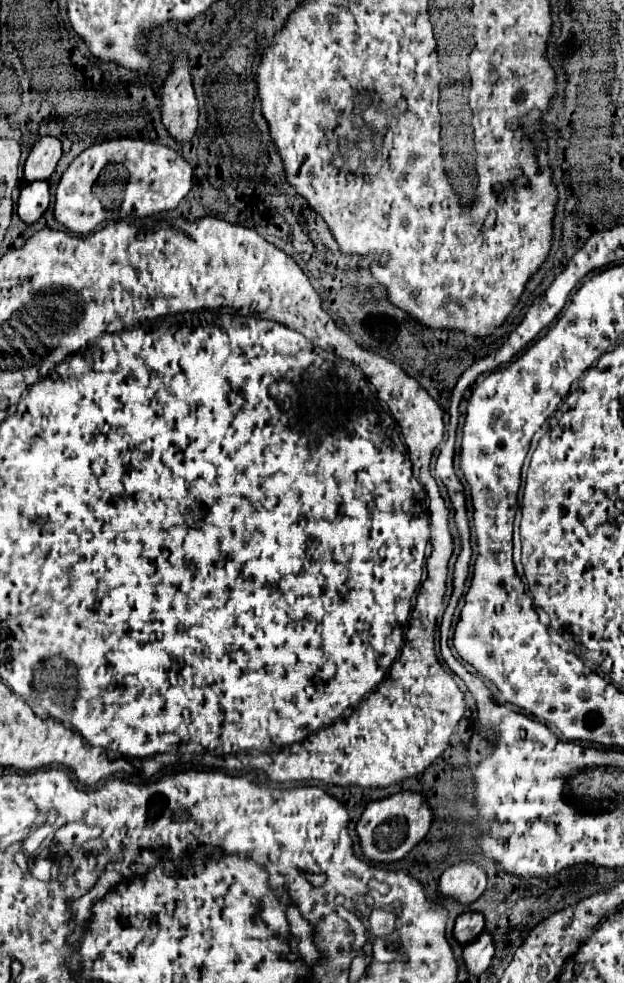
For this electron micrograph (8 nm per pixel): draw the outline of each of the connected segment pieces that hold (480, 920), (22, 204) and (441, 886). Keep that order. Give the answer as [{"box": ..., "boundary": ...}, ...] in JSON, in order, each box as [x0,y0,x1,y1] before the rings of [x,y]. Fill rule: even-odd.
[{"box":[454,913,484,945],"boundary":[[[462,913],[454,925],[454,937],[460,945],[468,945],[484,931],[484,917],[480,913]]]},{"box":[18,181,50,223],"boundary":[[[34,181],[28,183],[18,199],[18,215],[24,223],[34,223],[46,211],[50,201],[48,181]]]},{"box":[438,863,486,905],"boundary":[[[458,863],[446,869],[438,883],[438,895],[452,897],[460,905],[474,903],[486,889],[486,873],[474,863]]]}]

